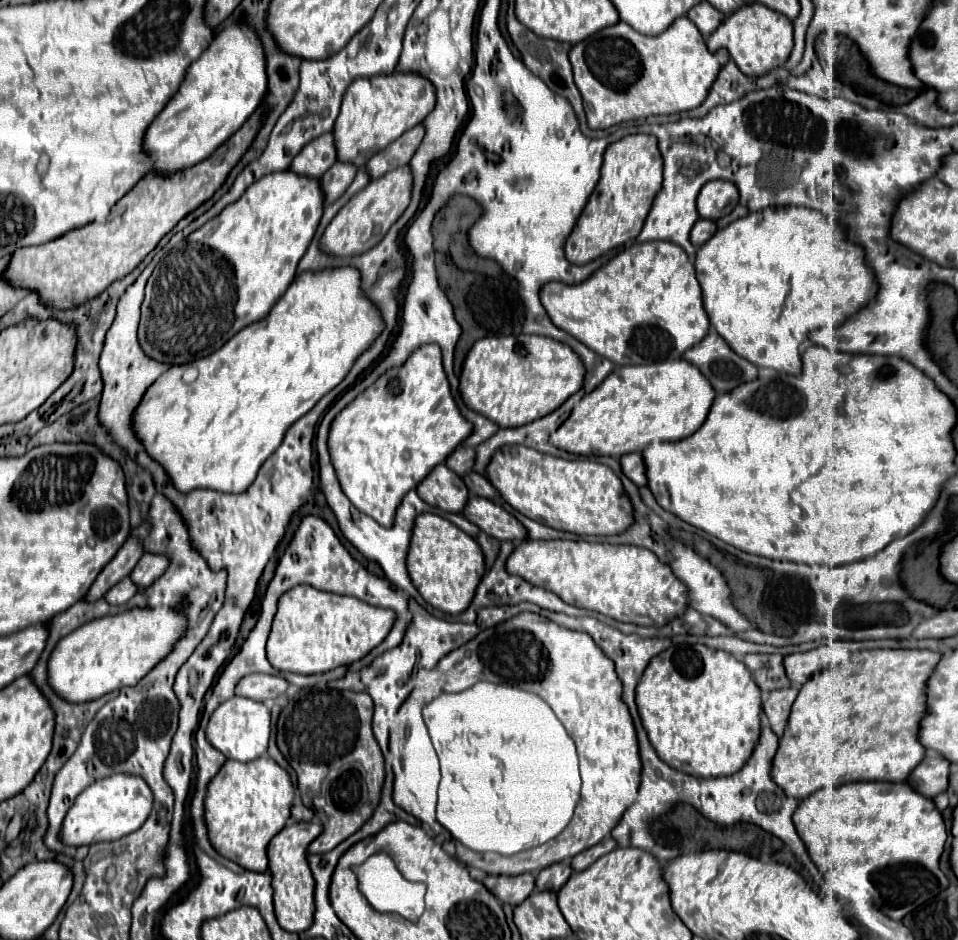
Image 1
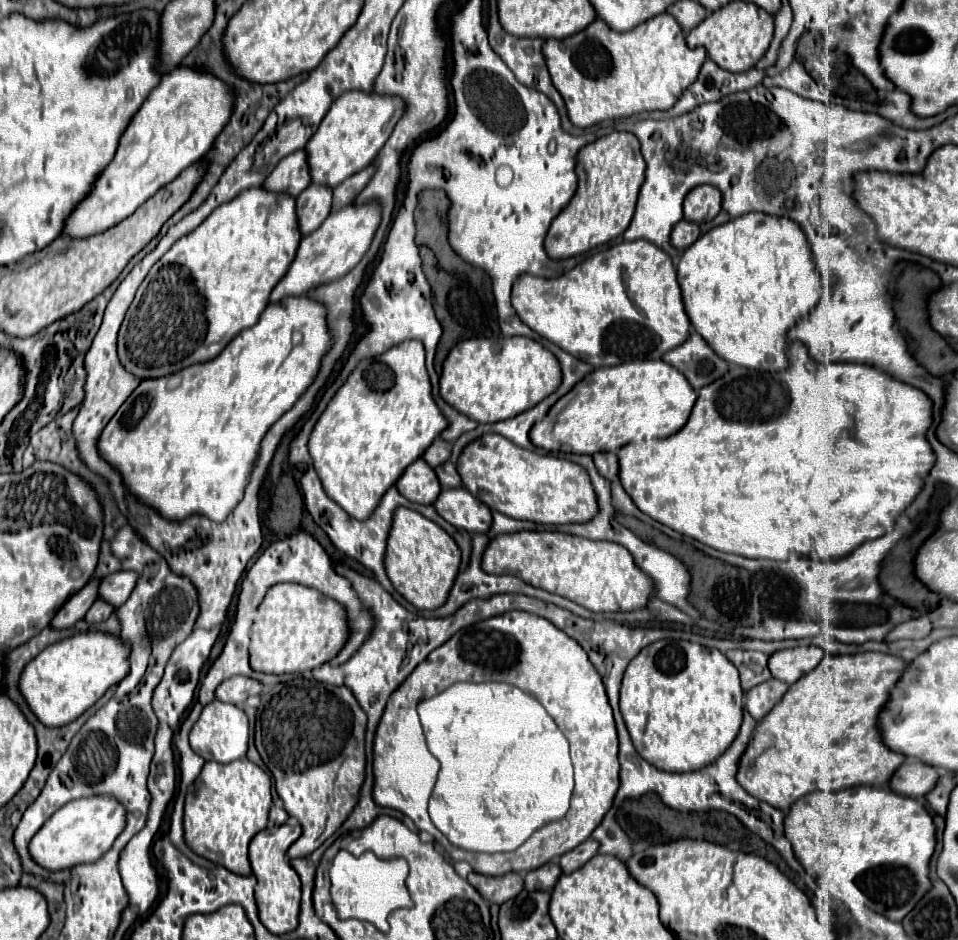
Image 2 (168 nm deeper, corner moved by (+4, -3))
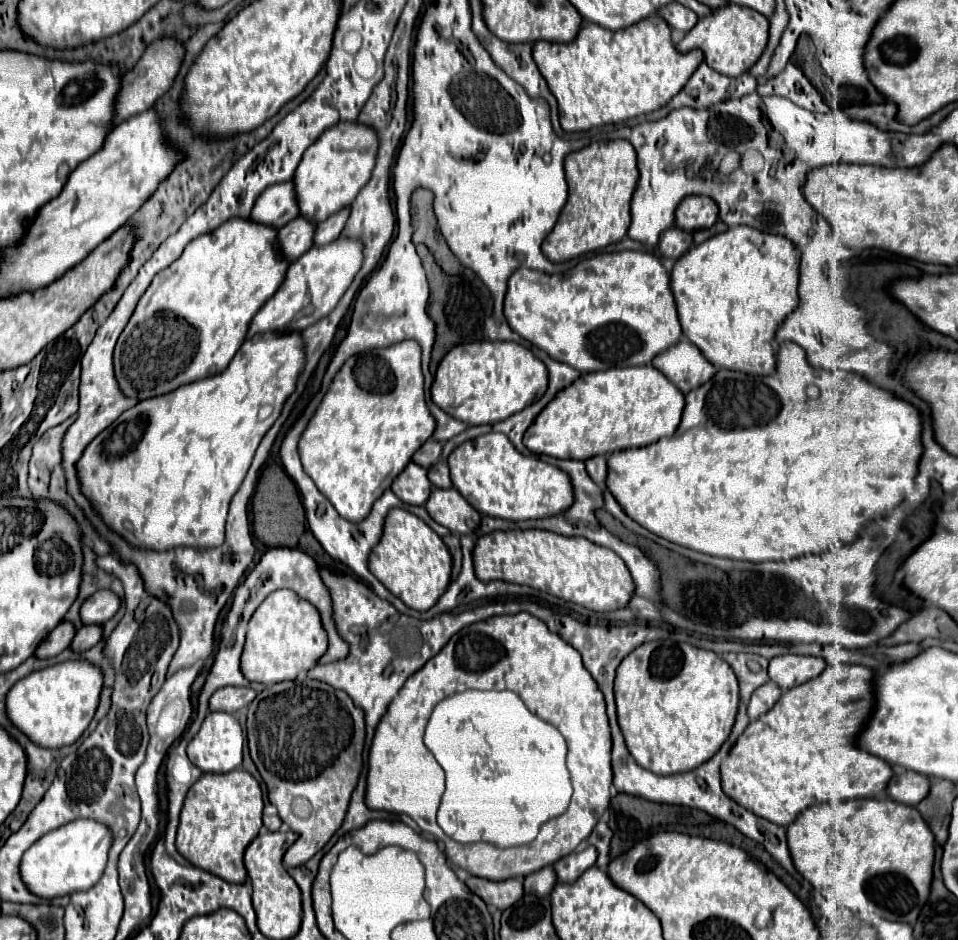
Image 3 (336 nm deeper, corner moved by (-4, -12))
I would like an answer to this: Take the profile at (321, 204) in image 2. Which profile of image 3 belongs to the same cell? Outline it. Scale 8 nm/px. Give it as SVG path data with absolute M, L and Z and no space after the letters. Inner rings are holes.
M304 217L292 219L288 225L280 227L278 241L284 255L288 255L290 261L296 261L304 251L308 251L314 245L314 231L316 223L310 223Z

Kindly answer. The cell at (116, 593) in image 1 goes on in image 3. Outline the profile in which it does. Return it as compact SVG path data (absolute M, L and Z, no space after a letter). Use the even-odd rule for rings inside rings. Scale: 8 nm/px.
M82 625L82 629L78 629L76 639L72 641L72 649L74 651L86 651L90 647L94 647L104 635L102 625Z

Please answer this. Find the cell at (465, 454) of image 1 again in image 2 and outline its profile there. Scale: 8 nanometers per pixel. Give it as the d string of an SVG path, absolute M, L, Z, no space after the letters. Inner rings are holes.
M436 438L436 440L428 446L428 450L424 450L422 458L424 458L432 468L440 466L442 462L446 462L446 460L450 458L450 442L446 442L446 440L442 440L442 438Z

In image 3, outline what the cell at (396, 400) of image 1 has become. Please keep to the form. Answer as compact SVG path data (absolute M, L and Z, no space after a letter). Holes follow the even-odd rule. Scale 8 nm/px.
M412 341L396 343L396 347L388 347L384 351L368 351L368 355L354 355L348 363L344 363L340 375L332 381L300 439L298 451L304 471L348 521L358 523L370 515L376 499L390 489L396 475L400 475L400 471L404 471L404 467L412 461L416 449L420 449L420 445L424 445L436 431L436 419L426 405L420 359L420 345Z

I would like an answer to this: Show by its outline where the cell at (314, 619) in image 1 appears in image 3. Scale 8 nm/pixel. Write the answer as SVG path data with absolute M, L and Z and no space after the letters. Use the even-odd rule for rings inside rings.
M278 589L256 609L248 623L246 645L242 655L242 671L248 681L264 685L296 679L298 673L312 669L328 649L328 635L320 613L312 603L290 589Z

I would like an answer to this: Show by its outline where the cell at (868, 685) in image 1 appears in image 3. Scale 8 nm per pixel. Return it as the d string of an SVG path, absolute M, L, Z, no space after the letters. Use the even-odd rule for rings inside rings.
M830 665L824 669L822 675L818 675L816 679L796 687L796 689L790 689L786 691L780 701L776 703L776 707L772 707L772 711L768 711L766 715L762 715L758 721L752 721L748 725L748 729L744 731L744 735L740 735L738 743L734 745L734 749L730 751L730 755L724 759L722 763L722 787L726 791L728 797L732 797L736 803L740 803L742 807L746 807L748 811L756 813L758 817L764 817L772 823L778 823L778 825L784 825L788 827L796 815L800 811L804 811L806 807L814 805L814 803L840 803L840 801L848 801L848 799L858 799L858 797L882 797L890 777L892 777L892 769L886 761L878 759L876 755L870 755L866 751L862 751L858 747L858 735L862 733L864 725L870 721L872 717L872 711L876 707L876 689L874 689L874 677L876 677L876 671L870 669L870 667L862 667L862 665Z

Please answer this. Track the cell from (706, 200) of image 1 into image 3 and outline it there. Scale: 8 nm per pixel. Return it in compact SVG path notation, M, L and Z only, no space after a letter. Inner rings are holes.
M706 195L686 197L676 209L676 227L684 231L710 229L718 221L718 205Z

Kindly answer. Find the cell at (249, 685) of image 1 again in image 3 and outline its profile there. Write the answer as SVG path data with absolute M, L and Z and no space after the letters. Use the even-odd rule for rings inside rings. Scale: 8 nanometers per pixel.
M224 687L216 691L210 699L210 711L224 711L246 716L250 703L254 701L256 691L250 687Z

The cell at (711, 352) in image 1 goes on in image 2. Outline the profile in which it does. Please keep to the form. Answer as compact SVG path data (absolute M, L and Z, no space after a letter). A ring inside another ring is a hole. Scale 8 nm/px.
M690 330L686 342L676 346L676 350L668 350L668 354L664 354L664 362L682 372L694 390L714 382L728 372L728 362L716 356L704 338L694 330Z

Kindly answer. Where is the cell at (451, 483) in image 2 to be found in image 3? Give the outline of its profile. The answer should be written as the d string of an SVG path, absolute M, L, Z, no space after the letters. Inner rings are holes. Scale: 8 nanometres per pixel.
M440 461L440 463L432 465L432 467L428 469L428 473L430 473L428 477L430 477L430 481L432 481L432 485L434 485L434 487L442 487L442 489L452 487L450 469L448 469L448 465L446 465L444 461Z

